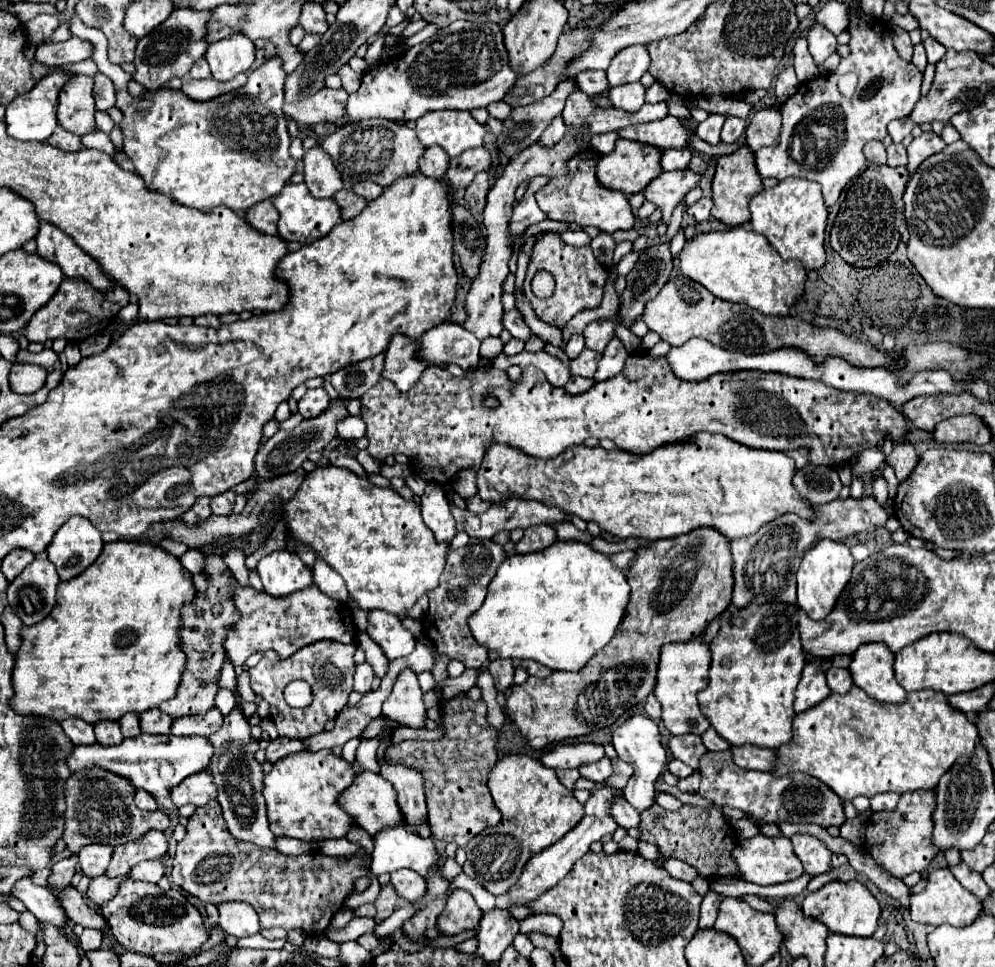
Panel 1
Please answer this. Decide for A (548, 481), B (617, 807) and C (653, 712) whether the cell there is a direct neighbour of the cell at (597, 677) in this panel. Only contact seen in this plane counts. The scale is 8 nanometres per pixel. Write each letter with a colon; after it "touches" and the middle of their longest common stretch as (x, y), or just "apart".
A: touches (689, 532)
B: apart
C: touches (647, 696)

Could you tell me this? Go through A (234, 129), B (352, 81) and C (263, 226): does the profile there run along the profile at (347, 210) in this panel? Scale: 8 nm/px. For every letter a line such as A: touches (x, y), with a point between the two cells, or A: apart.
A: apart
B: apart
C: apart

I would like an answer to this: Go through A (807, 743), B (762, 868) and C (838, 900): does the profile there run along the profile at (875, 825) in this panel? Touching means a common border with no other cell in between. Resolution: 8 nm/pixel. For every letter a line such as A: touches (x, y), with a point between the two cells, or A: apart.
A: touches (918, 789)
B: apart
C: apart

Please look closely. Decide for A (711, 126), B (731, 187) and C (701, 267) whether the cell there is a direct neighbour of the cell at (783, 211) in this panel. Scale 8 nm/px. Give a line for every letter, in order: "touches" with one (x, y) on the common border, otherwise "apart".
A: apart
B: touches (749, 203)
C: touches (777, 250)

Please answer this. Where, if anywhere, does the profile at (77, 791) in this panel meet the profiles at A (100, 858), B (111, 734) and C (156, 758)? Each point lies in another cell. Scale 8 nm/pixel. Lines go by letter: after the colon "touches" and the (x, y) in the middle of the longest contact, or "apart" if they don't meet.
A: touches (96, 843)
B: apart
C: touches (110, 771)

